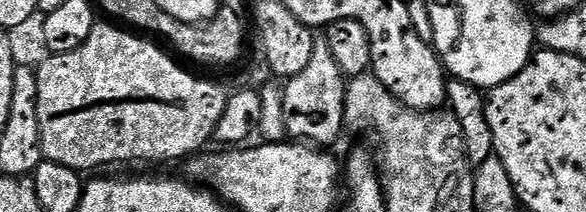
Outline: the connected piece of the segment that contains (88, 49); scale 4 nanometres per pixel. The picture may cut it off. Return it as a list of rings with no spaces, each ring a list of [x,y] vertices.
[[[98,22],[91,29],[91,37],[87,37],[87,41],[83,41],[83,45],[79,45],[79,49],[62,55],[50,54],[48,56],[49,60],[42,67],[38,66],[36,68],[37,84],[39,85],[37,116],[39,117],[39,129],[41,130],[42,156],[46,160],[57,162],[59,165],[69,166],[71,170],[75,170],[78,173],[86,173],[85,171],[93,171],[96,167],[109,167],[112,163],[165,163],[168,159],[185,161],[198,154],[204,148],[201,146],[208,139],[212,140],[216,136],[219,117],[223,117],[223,109],[227,102],[227,91],[224,91],[219,84],[212,83],[209,79],[200,79],[199,76],[192,75],[189,71],[184,71],[180,67],[182,64],[172,54],[169,54],[170,56],[164,55],[156,47],[156,45],[158,46],[156,42],[150,41],[140,34],[130,33],[112,22],[109,23]]]

